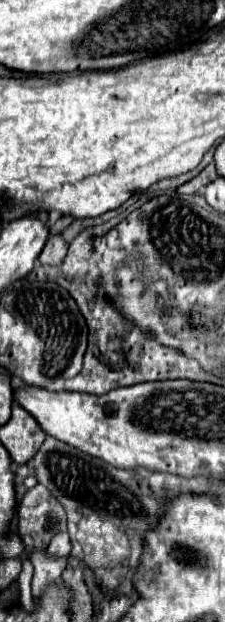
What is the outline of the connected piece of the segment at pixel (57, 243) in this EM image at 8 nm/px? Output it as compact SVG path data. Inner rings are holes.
M58 233L58 235L50 235L42 253L38 255L38 261L42 265L60 265L66 257L66 251L68 251L68 243L64 241L64 237Z

